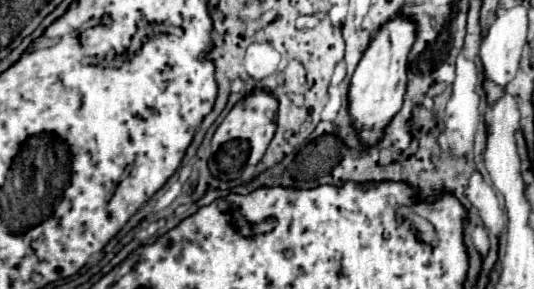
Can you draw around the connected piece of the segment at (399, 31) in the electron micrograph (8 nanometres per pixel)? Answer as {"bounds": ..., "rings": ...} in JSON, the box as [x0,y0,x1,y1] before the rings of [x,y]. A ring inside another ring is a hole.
{"bounds":[348,16,416,144],"rings":[[[396,16],[384,24],[372,38],[366,54],[350,78],[348,114],[362,144],[376,144],[386,130],[386,124],[400,112],[406,92],[406,56],[416,40],[416,26],[406,16]]]}

